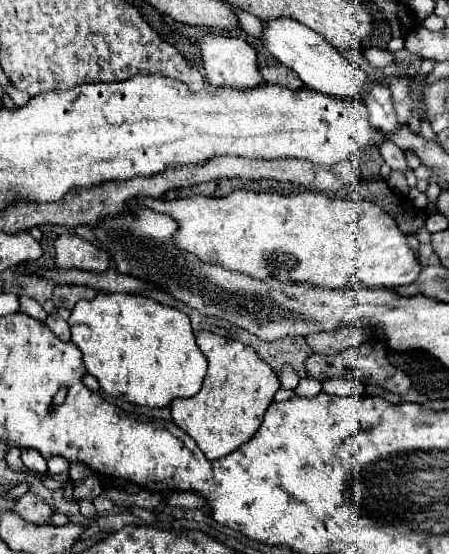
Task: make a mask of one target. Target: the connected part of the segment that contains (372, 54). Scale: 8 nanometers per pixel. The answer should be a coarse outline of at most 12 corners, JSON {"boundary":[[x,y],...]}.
{"boundary":[[364,47],[362,55],[372,67],[394,63],[386,49]]}

